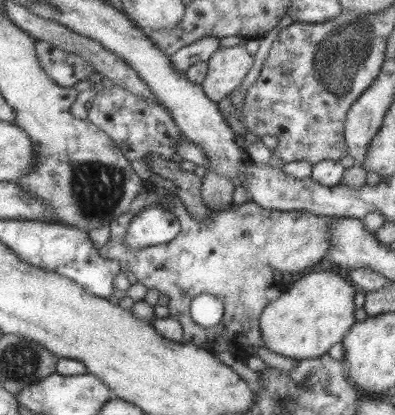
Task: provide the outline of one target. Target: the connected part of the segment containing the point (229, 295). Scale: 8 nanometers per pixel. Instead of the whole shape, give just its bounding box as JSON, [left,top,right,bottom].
[96,179,333,362]

